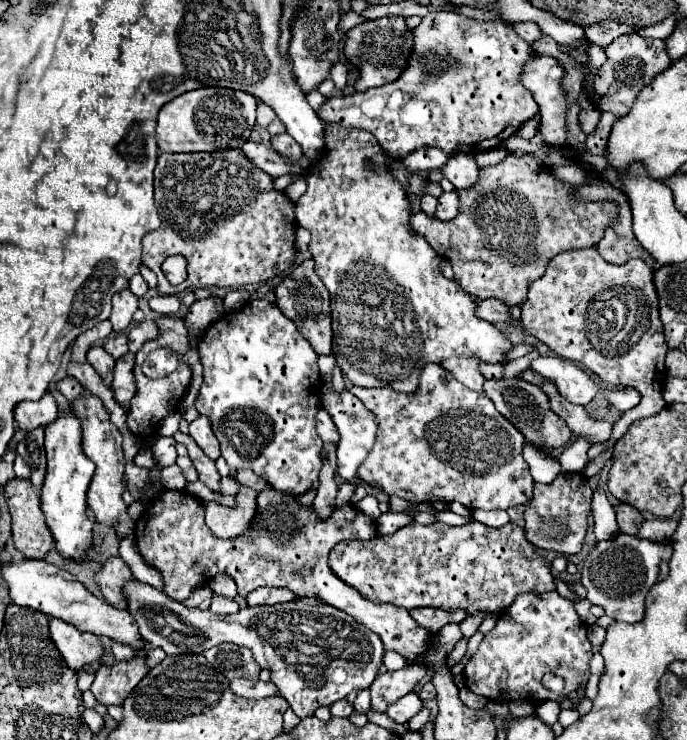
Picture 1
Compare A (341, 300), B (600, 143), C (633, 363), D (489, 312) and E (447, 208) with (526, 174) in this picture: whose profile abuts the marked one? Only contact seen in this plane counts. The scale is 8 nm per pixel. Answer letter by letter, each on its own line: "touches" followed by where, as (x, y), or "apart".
A: touches (423, 237)
B: apart
C: touches (547, 266)
D: touches (492, 297)
E: touches (456, 215)

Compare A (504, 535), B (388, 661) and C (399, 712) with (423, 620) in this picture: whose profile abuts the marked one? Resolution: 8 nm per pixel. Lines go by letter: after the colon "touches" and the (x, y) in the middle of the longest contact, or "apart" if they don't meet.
A: touches (440, 609)
B: apart
C: apart

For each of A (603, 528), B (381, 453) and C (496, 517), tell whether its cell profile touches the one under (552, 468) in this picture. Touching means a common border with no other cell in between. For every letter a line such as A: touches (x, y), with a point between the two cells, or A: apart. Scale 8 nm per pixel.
A: apart
B: touches (527, 463)
C: apart

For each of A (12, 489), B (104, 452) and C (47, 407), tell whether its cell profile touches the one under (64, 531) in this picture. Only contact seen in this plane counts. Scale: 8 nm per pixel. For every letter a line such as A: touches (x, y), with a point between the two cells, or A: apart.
A: touches (45, 518)
B: touches (87, 457)
C: touches (52, 421)

